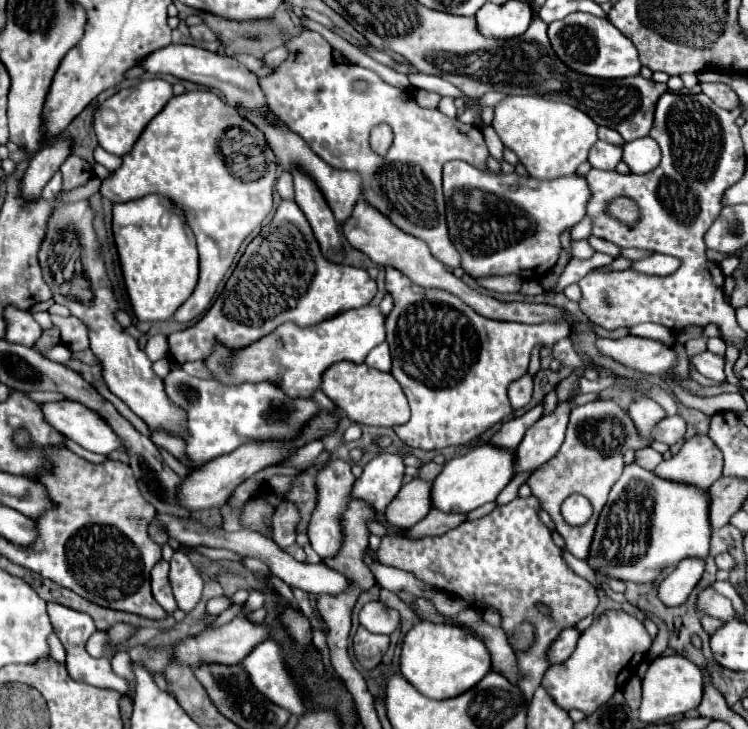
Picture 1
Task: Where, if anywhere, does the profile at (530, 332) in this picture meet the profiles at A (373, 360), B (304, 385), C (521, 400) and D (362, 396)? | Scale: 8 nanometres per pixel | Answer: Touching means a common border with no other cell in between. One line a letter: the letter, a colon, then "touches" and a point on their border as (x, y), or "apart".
A: touches (390, 355)
B: touches (384, 329)
C: touches (507, 389)
D: touches (405, 397)

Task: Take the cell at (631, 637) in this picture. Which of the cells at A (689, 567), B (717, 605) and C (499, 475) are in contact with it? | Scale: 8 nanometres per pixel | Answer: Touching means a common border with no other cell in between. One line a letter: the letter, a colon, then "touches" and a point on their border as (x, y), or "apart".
A: apart
B: apart
C: apart

